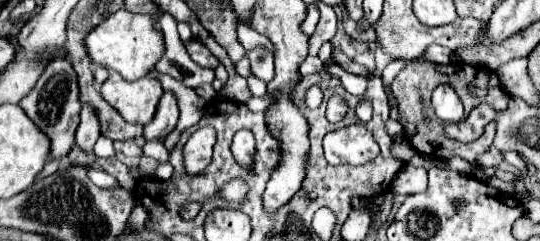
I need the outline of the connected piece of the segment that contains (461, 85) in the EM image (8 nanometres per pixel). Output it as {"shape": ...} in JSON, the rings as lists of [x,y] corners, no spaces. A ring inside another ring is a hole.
{"shape":[[[417,62],[417,64],[409,64],[405,70],[401,70],[393,84],[391,84],[391,90],[393,90],[393,96],[397,98],[399,102],[399,110],[403,112],[403,120],[407,120],[407,128],[405,128],[405,136],[407,140],[411,142],[411,146],[421,152],[421,154],[427,154],[431,158],[437,158],[437,160],[449,160],[451,156],[461,156],[469,162],[475,162],[479,154],[487,152],[491,142],[493,142],[493,136],[495,136],[495,124],[487,124],[485,126],[485,132],[473,140],[473,142],[457,142],[457,140],[451,140],[447,138],[441,128],[443,128],[442,121],[431,114],[431,104],[426,99],[433,90],[441,84],[451,84],[457,94],[461,96],[463,102],[473,102],[473,96],[469,92],[469,86],[473,84],[471,82],[471,66],[469,64],[433,64],[433,62]]]}

